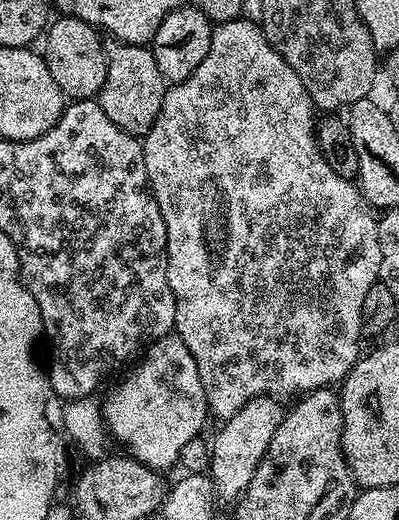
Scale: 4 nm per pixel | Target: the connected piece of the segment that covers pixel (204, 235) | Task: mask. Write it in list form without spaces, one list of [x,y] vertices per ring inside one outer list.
[[[243,16],[231,22],[223,22],[214,26],[212,44],[208,44],[208,56],[204,56],[203,62],[200,63],[200,68],[196,68],[196,72],[192,72],[192,76],[188,76],[188,80],[175,82],[167,89],[166,95],[164,96],[164,104],[160,108],[160,112],[156,116],[152,128],[141,139],[142,151],[144,152],[146,181],[151,194],[154,195],[160,216],[164,216],[164,228],[166,229],[166,271],[168,272],[168,284],[172,288],[172,296],[176,304],[174,330],[182,337],[184,344],[188,344],[188,352],[192,352],[192,356],[196,360],[198,371],[200,372],[200,380],[204,384],[206,405],[209,413],[213,415],[213,417],[215,414],[218,420],[231,418],[233,414],[240,412],[240,408],[244,408],[244,404],[248,404],[252,398],[259,396],[282,396],[278,394],[286,393],[298,396],[303,392],[330,388],[335,384],[341,383],[346,373],[358,363],[360,357],[358,341],[364,338],[362,328],[364,296],[368,296],[368,288],[372,288],[372,284],[378,281],[378,273],[380,272],[378,218],[376,217],[375,211],[372,209],[370,203],[362,197],[362,191],[351,179],[336,176],[336,172],[332,172],[332,168],[328,168],[328,160],[324,160],[322,150],[318,147],[316,117],[314,118],[314,114],[316,115],[316,107],[314,103],[310,101],[310,97],[304,88],[304,84],[300,80],[300,76],[296,76],[296,72],[283,60],[280,54],[272,48],[272,44],[264,36],[261,25],[259,25],[257,21],[249,22],[248,18],[249,17]]]

